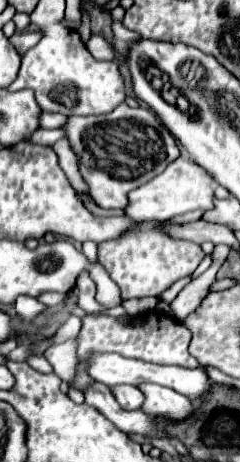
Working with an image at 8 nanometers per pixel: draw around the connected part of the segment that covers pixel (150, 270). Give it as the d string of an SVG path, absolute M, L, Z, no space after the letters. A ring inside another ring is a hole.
M143 224L143 228L131 232L129 236L101 242L97 260L119 286L121 296L151 296L163 292L175 280L189 276L189 242L167 238Z

